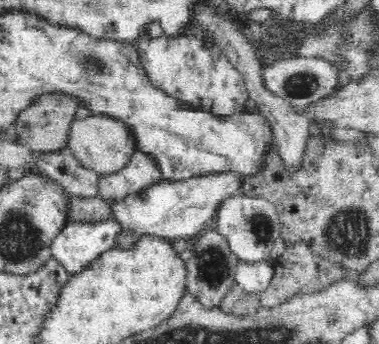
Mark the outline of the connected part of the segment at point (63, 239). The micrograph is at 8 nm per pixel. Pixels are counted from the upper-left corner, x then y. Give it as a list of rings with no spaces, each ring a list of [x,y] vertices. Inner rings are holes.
[[[115,218],[96,223],[70,220],[53,240],[52,258],[67,273],[81,273],[95,258],[115,247],[118,237],[125,231]]]

